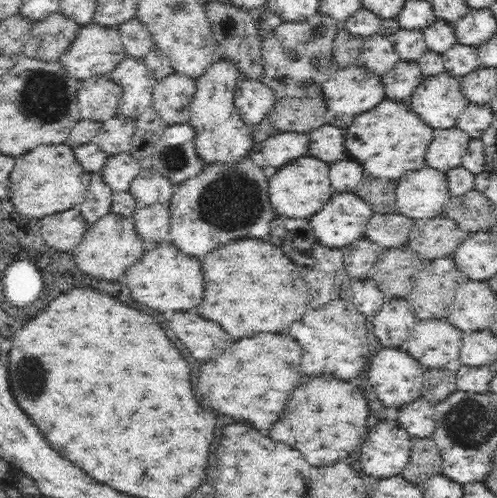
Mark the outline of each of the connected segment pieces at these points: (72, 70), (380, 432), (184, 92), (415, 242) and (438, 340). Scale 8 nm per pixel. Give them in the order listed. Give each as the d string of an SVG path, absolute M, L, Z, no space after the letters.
M92 22L85 27L81 27L78 36L71 44L71 48L62 56L60 62L68 76L83 82L92 78L92 76L109 77L124 58L127 58L127 53L119 29L103 27Z
M384 420L376 424L362 446L360 462L364 472L374 478L402 474L411 455L411 439L399 420Z
M176 72L155 84L153 106L167 126L191 121L191 104L196 89L196 80Z
M446 206L441 214L434 218L413 219L412 228L408 232L408 244L413 252L426 263L443 258L453 251L466 238L462 238L460 228L454 220L446 216Z
M426 319L417 322L407 340L407 352L428 368L446 366L459 358L463 334L451 322Z

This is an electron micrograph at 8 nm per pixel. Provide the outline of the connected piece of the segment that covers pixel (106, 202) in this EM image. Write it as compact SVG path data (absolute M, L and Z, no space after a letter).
M101 172L91 173L87 196L79 206L81 215L88 225L93 225L110 213L111 191L111 188L102 180Z

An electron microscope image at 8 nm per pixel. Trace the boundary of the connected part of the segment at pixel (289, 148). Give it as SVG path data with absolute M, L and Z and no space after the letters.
M296 131L291 133L278 132L260 143L267 164L278 169L297 158L306 156L308 146L309 134Z

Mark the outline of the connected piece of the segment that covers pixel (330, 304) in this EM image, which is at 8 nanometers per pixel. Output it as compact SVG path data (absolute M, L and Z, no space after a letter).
M308 219L274 220L270 240L302 268L304 278L310 284L308 310L302 320L290 326L290 334L304 348L302 374L310 378L330 374L344 382L354 380L358 374L362 374L371 355L366 340L366 318L365 315L358 314L352 304L352 280L347 273L341 249L321 247Z

